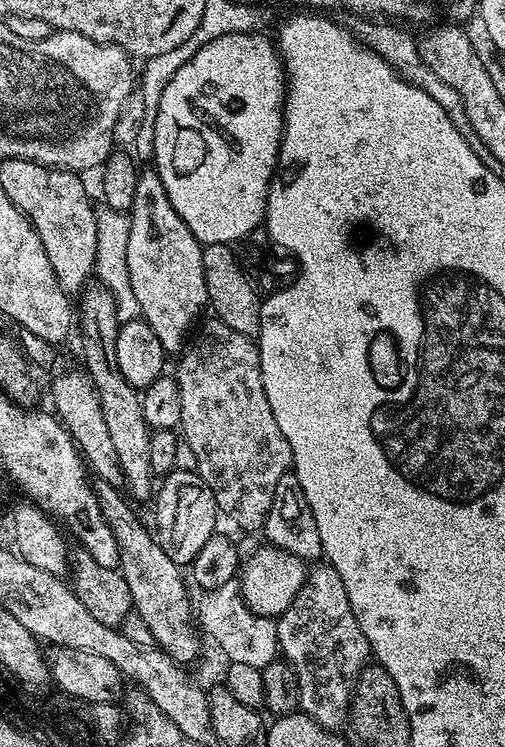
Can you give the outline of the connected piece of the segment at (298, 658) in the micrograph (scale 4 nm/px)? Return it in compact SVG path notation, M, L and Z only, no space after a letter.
M327 562L313 563L307 569L294 602L290 602L288 609L275 623L279 651L290 665L294 677L299 711L309 716L311 720L316 720L326 729L339 729L339 724L345 723L346 720L354 681L361 668L369 663L370 649L366 634L362 634L362 626L358 626L358 618L354 618L354 610L350 606L346 586L342 586L342 578L338 578L338 570L334 570L334 566Z

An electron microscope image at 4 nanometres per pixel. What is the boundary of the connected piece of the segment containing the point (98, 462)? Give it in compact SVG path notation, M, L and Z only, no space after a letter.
M83 371L76 374L60 374L52 384L52 400L56 406L55 413L66 427L71 441L83 456L83 459L96 471L96 476L109 489L120 490L125 487L126 479L122 466L118 462L118 454L109 432L106 431L106 421L102 419L102 406L96 388Z

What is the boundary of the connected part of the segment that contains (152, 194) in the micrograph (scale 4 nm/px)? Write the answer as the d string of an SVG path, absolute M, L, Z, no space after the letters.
M143 169L139 173L128 217L131 228L127 265L141 317L158 335L165 353L181 353L185 343L182 334L208 301L202 266L203 245L174 210L155 169Z

